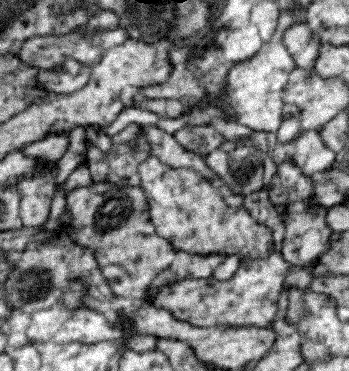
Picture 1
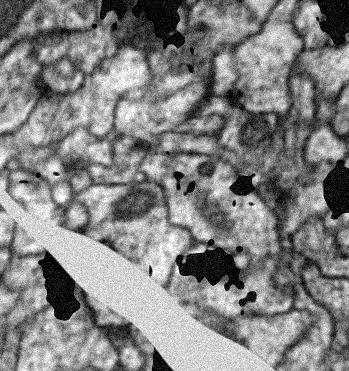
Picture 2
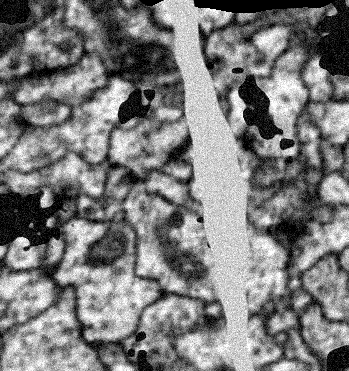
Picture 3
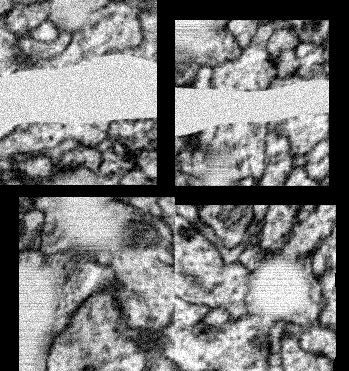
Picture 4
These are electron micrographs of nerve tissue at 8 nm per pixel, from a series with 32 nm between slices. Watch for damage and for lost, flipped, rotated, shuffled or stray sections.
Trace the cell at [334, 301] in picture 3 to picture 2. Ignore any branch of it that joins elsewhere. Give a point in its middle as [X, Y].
[317, 246]

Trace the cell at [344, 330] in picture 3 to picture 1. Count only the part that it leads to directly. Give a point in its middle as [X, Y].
[314, 314]

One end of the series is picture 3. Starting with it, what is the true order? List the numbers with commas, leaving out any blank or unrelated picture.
3, 2, 4, 1

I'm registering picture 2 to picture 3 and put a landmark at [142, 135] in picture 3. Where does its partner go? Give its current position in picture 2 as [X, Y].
[149, 104]

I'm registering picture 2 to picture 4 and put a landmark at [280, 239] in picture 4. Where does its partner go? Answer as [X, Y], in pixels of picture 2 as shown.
[294, 189]

